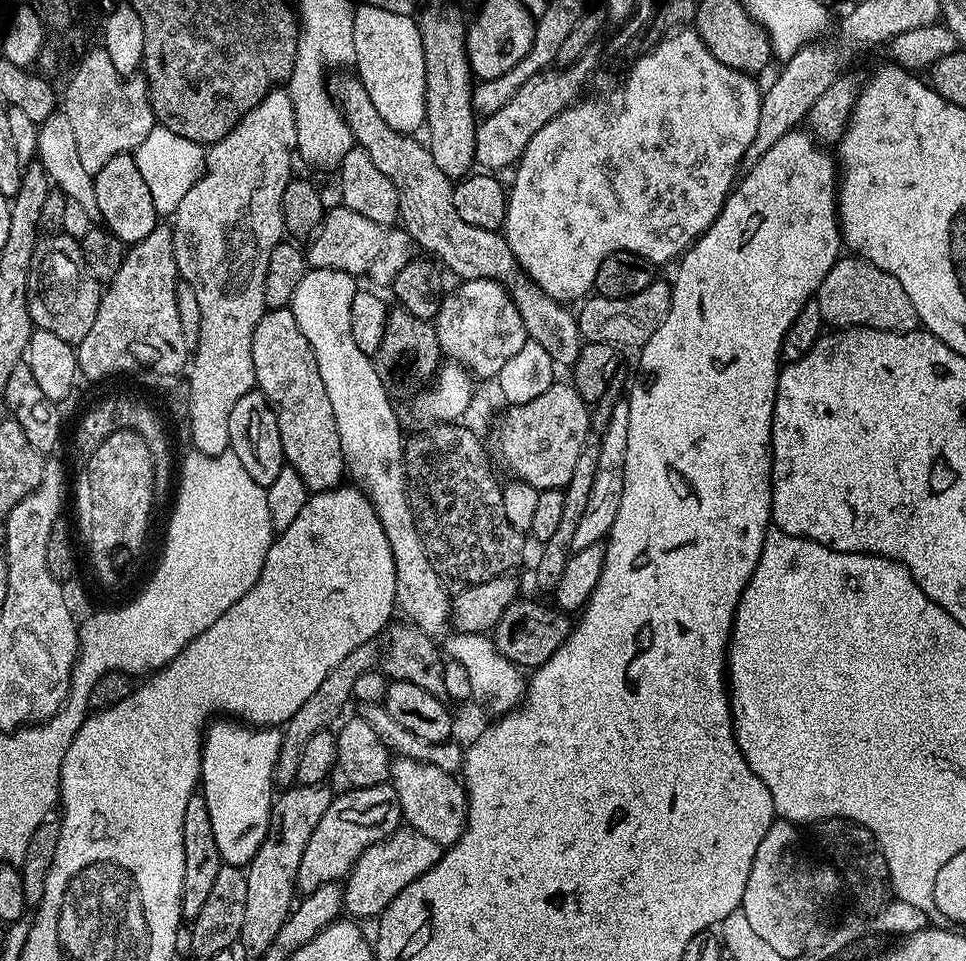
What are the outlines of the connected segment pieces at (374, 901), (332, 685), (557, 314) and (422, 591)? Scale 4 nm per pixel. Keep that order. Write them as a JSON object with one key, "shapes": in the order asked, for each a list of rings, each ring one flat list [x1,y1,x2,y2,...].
{"shapes":[[[401,826,393,836,367,848,354,862,352,871,343,881,344,912,357,921,364,922,367,916,379,917,380,913,422,874,426,874,439,862,442,845,430,842,426,834,418,834,413,828]],[[376,640,363,643,362,646,352,650,346,658,342,658,342,662,326,676,325,681,318,686,318,689,314,690,310,698,306,698,306,702,285,724,280,743,279,762,276,765,275,783,279,787,289,787,295,781,298,762,305,750,306,743,310,742,310,738,316,733,331,729,341,719,340,714,343,712,344,706,353,697,352,692,358,675,373,671,379,665,382,655,379,644,380,642]],[[348,70,337,71,327,79,327,88,333,102,344,116,345,122,349,124,355,143,366,150,366,154,370,154,370,158,373,159,374,166,378,166,378,170,382,170,382,174,386,174,386,178,390,178,390,182,394,182,394,190,398,190,398,198,400,199,399,219,402,221,404,231,412,237,419,247,421,244,428,251,425,253,435,257,449,273,452,271,454,275,460,276,459,279,461,281,500,281,507,288,509,296,512,297,518,314,522,314,522,322,528,331,528,338,534,344,542,346,542,350,546,354,550,354,553,365,560,366,560,364,565,364,565,366,571,366,575,364,578,354,586,343,583,336,580,335,577,313,571,307,565,306,561,301,546,295,522,271,510,250,510,246,504,241,503,235,499,231,479,229,478,226,472,226,462,220,461,215,458,214,457,207,454,206,453,177,442,174,442,170,438,170,438,162,434,162,432,153,428,151,421,141,419,144,415,140,417,139,415,135,407,132,395,132,382,120,381,115,378,114,377,110,374,110,374,104,370,100,366,86,363,85,363,82,356,74]],[[313,268,304,273,302,282,298,282,298,290,294,290,290,307,298,322,298,330,306,334,306,342,310,342,310,350,314,350,318,374,322,374,322,386,326,386,330,406,334,406,334,422,338,426,338,438,342,442,342,454,347,471,357,480,353,481,374,506,382,522,382,530,386,530,386,538,390,538,399,611,404,611,408,615,407,619,417,624,426,635,440,638,440,635,450,628,450,592,444,589,445,581,428,556,426,546,418,534,414,514,410,510,408,475,404,469,406,436,405,433,400,433,400,420,396,417,396,408,392,405,391,398,388,397,389,385,385,384,378,374,373,357,362,354,362,350,358,350,358,342,354,342,354,334,350,334,350,306,354,303,354,294,357,291,357,277,333,268]]]}

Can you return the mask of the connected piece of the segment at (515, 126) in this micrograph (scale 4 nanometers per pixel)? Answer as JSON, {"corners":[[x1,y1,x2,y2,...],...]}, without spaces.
{"corners":[[589,46,572,64,553,66,534,74,534,78,527,80,522,90,518,90,518,94,514,94,514,98,502,106,502,110,483,117,476,126,476,164,484,170,511,169,526,150,530,138,534,138,534,134,538,134,546,122,553,120,577,99,580,87,587,82,588,75,600,60,596,50]]}

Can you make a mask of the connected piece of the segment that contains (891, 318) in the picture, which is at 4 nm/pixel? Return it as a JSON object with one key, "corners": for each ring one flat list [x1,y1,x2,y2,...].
{"corners":[[855,254,841,255,830,268,830,274,822,278,814,299,818,302,821,318,833,329,877,328,887,332,915,332,920,319,914,310,914,302,906,294,906,288,894,274,862,260]]}

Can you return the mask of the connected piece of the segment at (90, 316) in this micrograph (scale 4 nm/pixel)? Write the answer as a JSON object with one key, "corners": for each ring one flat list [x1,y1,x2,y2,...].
{"corners":[[63,234,37,239,28,275,28,309,37,329,50,331,70,345,80,344,94,326,101,295,101,281,90,274,80,241]]}

